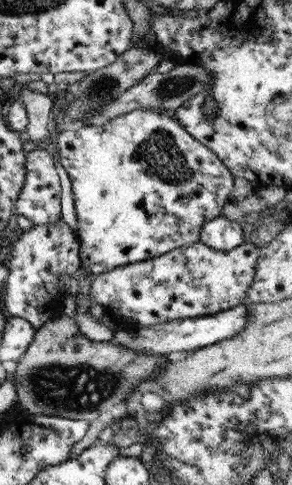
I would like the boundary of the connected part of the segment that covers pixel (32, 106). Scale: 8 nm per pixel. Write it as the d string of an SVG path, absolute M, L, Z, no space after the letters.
M21 89L19 101L25 108L27 114L27 125L22 135L27 137L29 144L42 145L47 142L49 131L47 121L51 117L52 102L48 94L42 95L29 89Z

